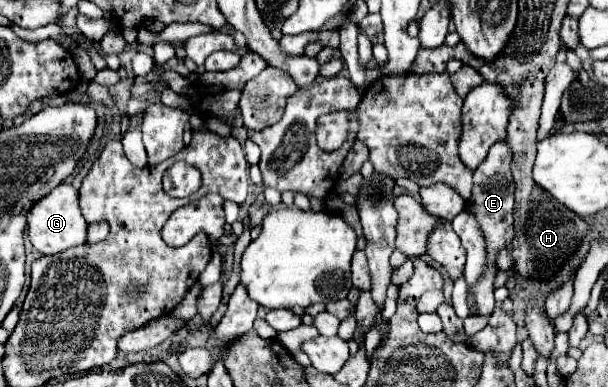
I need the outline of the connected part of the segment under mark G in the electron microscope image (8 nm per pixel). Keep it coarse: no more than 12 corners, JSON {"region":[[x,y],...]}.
{"region":[[58,184],[30,212],[26,234],[40,254],[84,244],[78,190]]}

